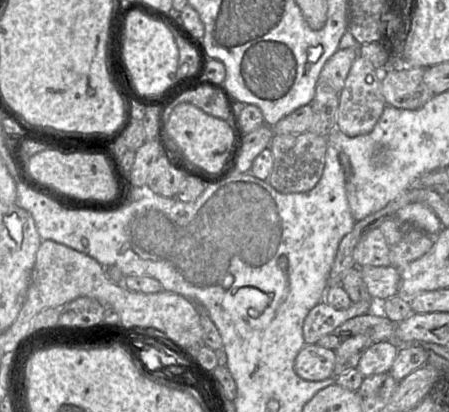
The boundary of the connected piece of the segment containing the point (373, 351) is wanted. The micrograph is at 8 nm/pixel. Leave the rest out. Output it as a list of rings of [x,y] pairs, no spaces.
[[[389,342],[373,343],[360,358],[356,369],[368,377],[389,372],[398,349]]]

